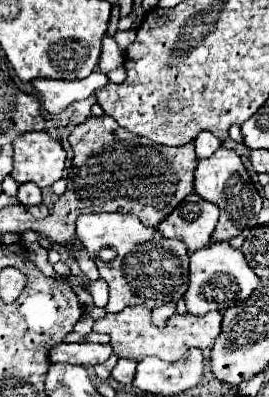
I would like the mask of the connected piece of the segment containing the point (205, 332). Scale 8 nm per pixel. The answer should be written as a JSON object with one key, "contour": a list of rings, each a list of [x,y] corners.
{"contour":[[[130,306],[124,308],[118,314],[106,314],[104,318],[94,322],[94,332],[104,332],[112,336],[112,346],[116,350],[116,354],[120,358],[130,358],[136,362],[142,362],[148,356],[158,356],[164,362],[176,362],[180,360],[180,356],[186,354],[188,348],[212,348],[218,332],[220,332],[220,322],[222,322],[222,314],[220,312],[210,312],[206,316],[192,316],[192,314],[184,314],[180,316],[178,312],[172,314],[166,322],[166,326],[156,328],[156,324],[152,322],[152,310],[144,308],[144,306]]]}

